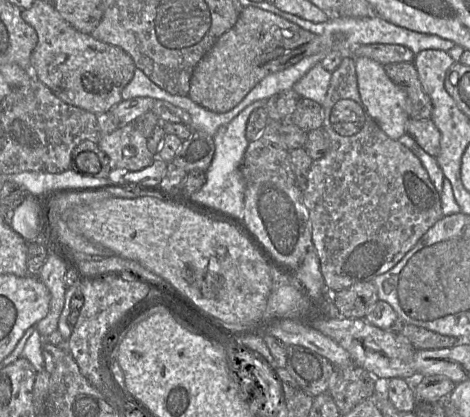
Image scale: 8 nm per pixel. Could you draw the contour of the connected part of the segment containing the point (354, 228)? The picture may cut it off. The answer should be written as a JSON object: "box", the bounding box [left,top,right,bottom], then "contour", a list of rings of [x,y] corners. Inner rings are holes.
{"box":[303,54,444,293],"contour":[[[347,54],[344,56],[340,65],[331,73],[329,87],[322,108],[322,128],[330,139],[330,148],[324,157],[313,160],[307,177],[307,184],[303,190],[303,195],[305,205],[309,211],[312,228],[312,242],[320,261],[320,270],[324,278],[325,288],[329,293],[335,293],[358,282],[372,281],[375,277],[389,271],[444,215],[442,213],[440,194],[431,182],[428,172],[419,158],[410,149],[399,143],[398,140],[395,141],[390,139],[368,114],[367,109],[360,98],[355,69],[355,58],[352,55]]]}

